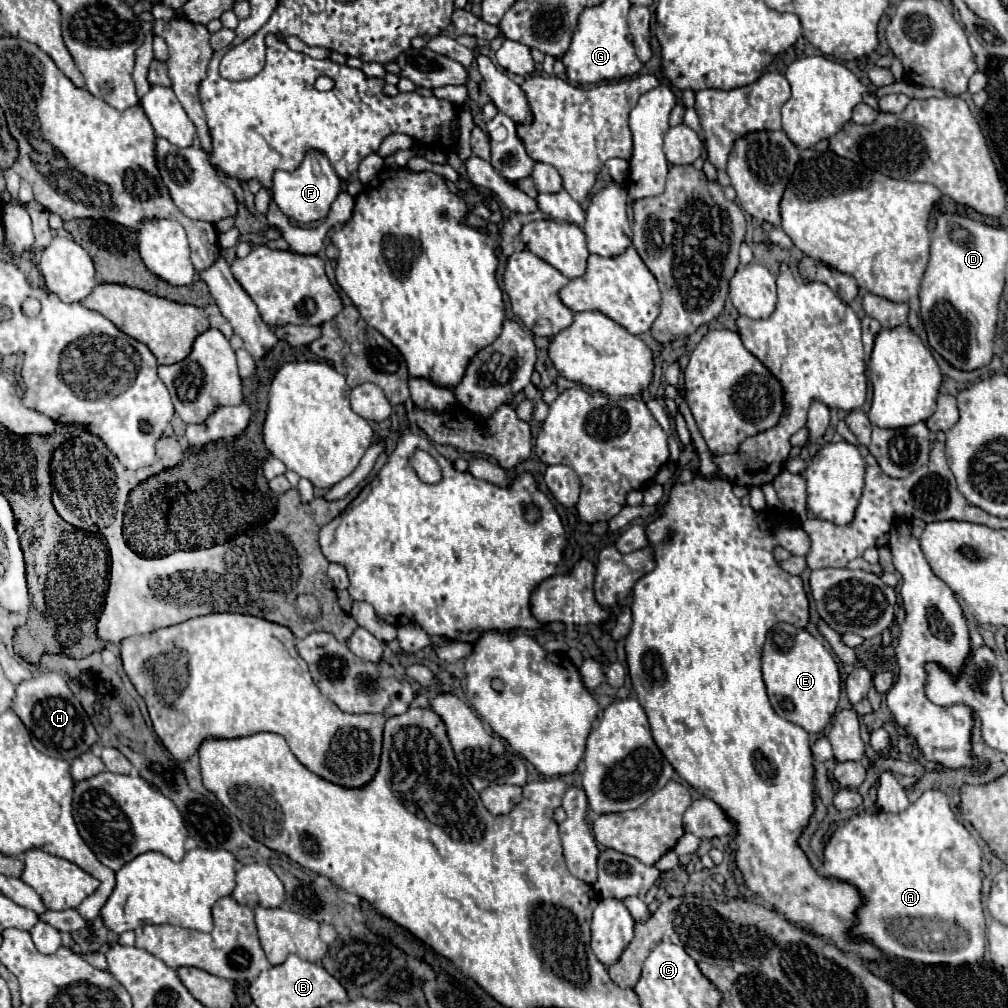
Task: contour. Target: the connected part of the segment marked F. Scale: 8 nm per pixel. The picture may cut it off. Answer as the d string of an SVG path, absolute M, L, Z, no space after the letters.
M309 150L301 166L293 172L275 172L273 176L273 196L277 206L297 222L317 222L323 220L331 208L331 202L341 192L341 180L335 174L329 158L319 150Z

